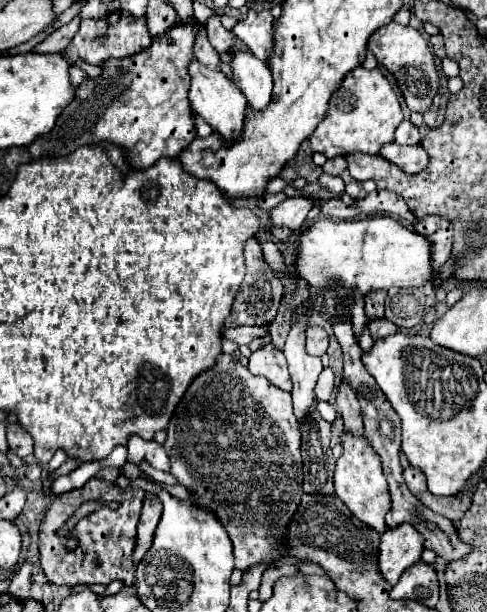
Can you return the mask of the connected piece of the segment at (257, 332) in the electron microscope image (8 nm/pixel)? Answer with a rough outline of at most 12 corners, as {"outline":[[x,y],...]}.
{"outline":[[252,326],[224,328],[222,338],[250,344],[254,338],[268,334],[266,328]]}

